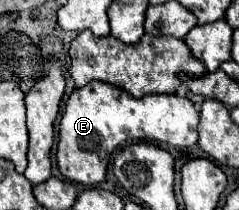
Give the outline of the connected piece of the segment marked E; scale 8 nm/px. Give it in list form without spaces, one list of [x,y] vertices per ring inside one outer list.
[[[91,81],[89,85],[75,89],[67,99],[65,113],[59,123],[57,167],[61,175],[73,183],[97,185],[105,179],[109,155],[117,145],[125,141],[161,141],[181,149],[193,147],[197,143],[197,123],[199,111],[187,97],[145,95],[133,99],[127,91],[111,83]]]

